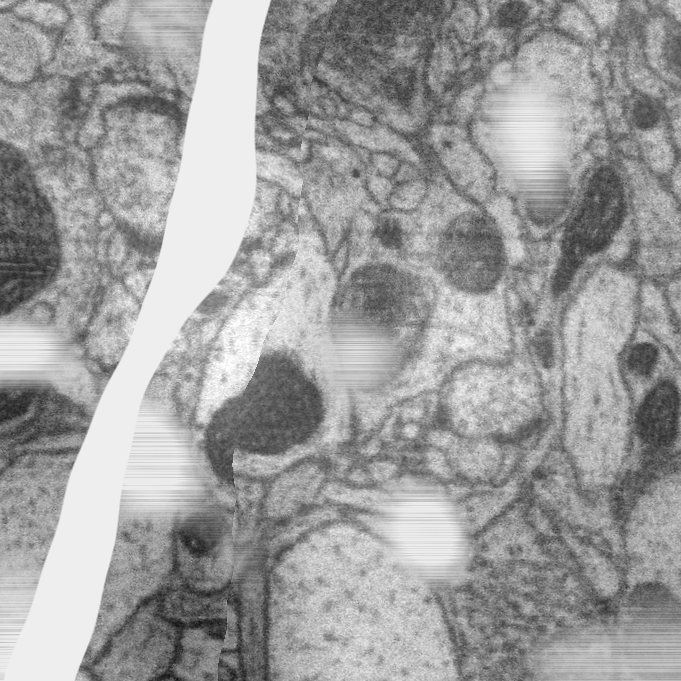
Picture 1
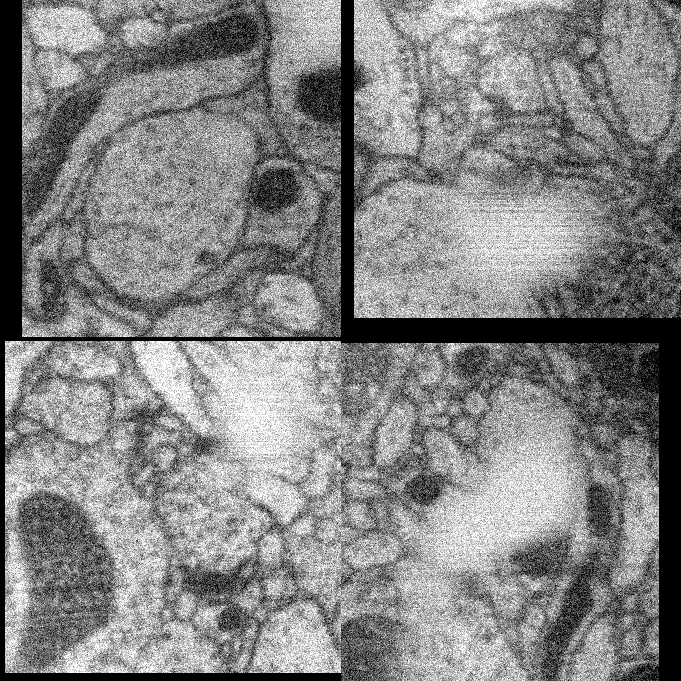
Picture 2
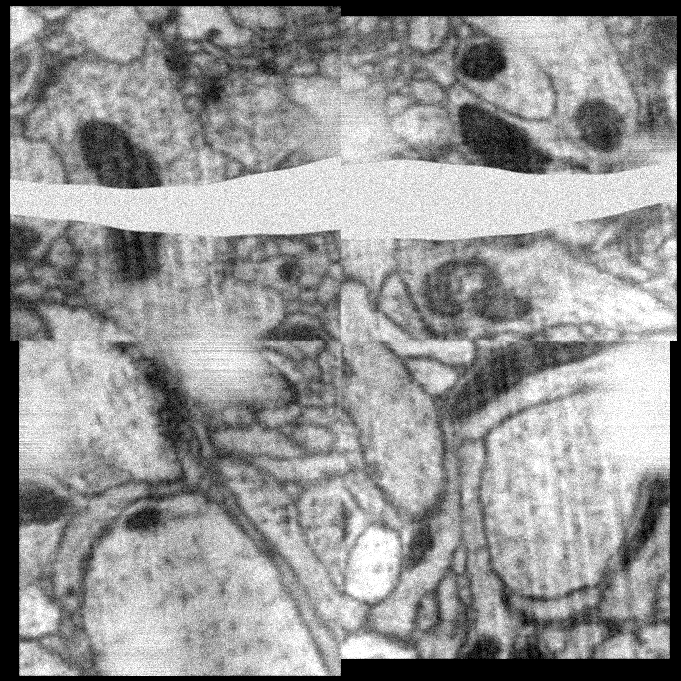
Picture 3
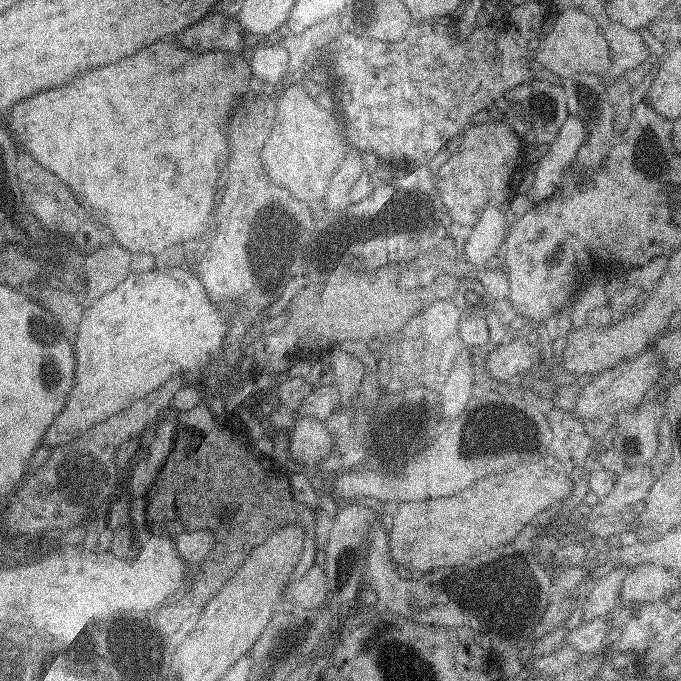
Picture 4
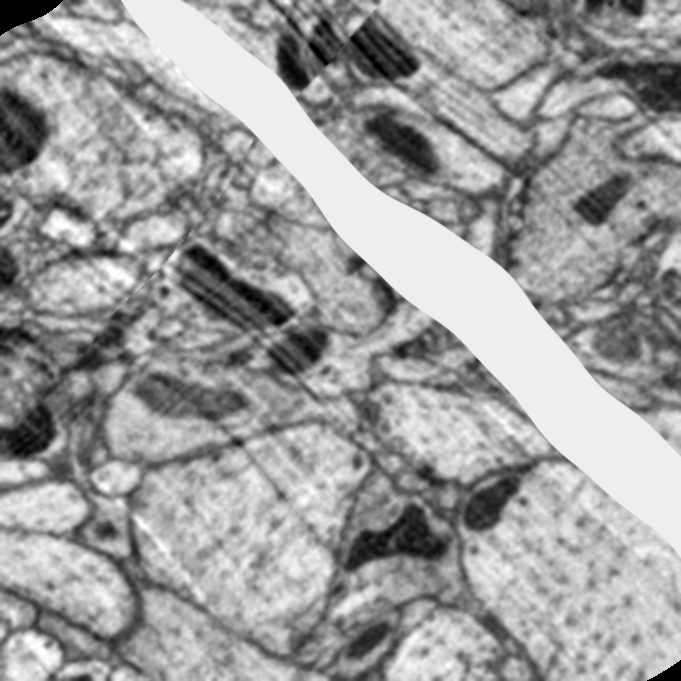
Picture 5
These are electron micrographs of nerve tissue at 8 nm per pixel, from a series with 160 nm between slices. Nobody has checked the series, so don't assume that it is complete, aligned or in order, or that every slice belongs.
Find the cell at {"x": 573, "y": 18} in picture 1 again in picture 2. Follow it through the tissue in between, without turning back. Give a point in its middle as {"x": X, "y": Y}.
{"x": 566, "y": 366}

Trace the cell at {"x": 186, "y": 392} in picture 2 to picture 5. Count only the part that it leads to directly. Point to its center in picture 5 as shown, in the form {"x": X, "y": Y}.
{"x": 81, "y": 233}

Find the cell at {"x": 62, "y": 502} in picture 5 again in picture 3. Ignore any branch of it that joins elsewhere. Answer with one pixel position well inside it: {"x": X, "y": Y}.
{"x": 436, "y": 377}

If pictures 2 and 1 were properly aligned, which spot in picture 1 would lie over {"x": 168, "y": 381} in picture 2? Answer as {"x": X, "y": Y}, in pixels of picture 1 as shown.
{"x": 108, "y": 35}

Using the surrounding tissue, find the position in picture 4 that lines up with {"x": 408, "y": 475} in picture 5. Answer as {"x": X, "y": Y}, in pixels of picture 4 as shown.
{"x": 105, "y": 285}

